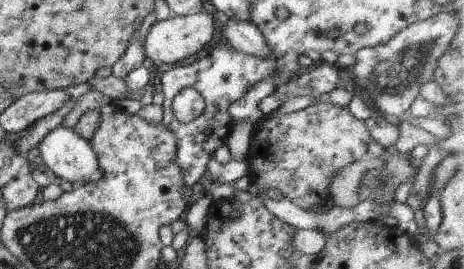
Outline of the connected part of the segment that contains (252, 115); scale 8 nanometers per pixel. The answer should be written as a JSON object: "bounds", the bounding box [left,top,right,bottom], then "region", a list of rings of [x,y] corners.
{"bounds":[228,78,274,124],"region":[[[270,78],[257,81],[252,84],[237,100],[228,106],[230,118],[244,120],[255,124],[262,113],[257,109],[257,103],[261,98],[274,92],[273,81]]]}

